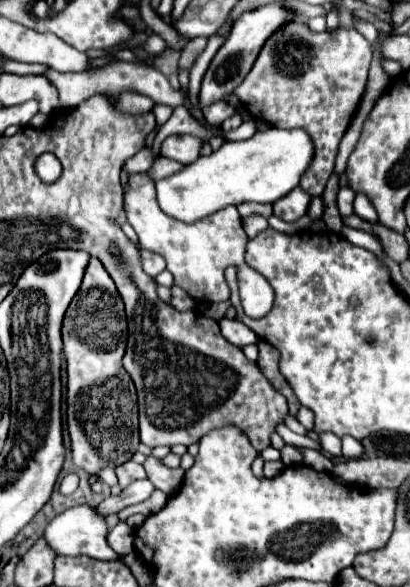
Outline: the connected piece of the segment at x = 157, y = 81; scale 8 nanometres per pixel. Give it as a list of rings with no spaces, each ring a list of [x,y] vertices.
[[[113,61],[113,63],[107,63],[107,65],[101,65],[101,67],[95,67],[93,71],[83,71],[83,73],[61,73],[61,71],[55,71],[55,69],[49,69],[45,73],[45,77],[57,87],[59,91],[59,99],[61,99],[61,105],[63,107],[77,107],[79,103],[83,103],[85,99],[97,95],[97,93],[105,93],[105,95],[121,95],[123,91],[135,91],[135,93],[143,93],[143,95],[149,95],[155,103],[165,103],[165,105],[171,105],[171,107],[187,107],[189,112],[198,120],[207,125],[209,129],[215,129],[221,131],[223,139],[225,141],[241,141],[251,138],[257,131],[256,122],[253,120],[244,121],[237,129],[225,132],[221,127],[215,127],[205,121],[200,109],[193,109],[193,103],[187,95],[183,95],[183,91],[175,91],[171,89],[169,81],[153,67],[145,65],[140,62],[126,62],[126,61]]]

